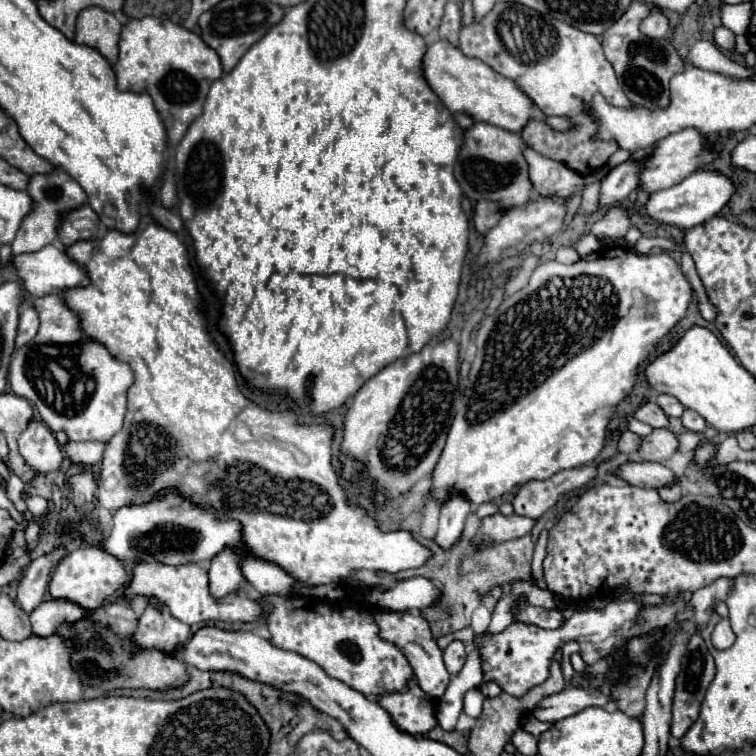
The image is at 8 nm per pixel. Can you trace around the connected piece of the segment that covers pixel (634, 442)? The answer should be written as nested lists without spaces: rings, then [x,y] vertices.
[[[629,430],[621,432],[619,442],[617,442],[617,448],[619,448],[619,452],[625,452],[625,454],[635,452],[639,448],[639,436],[633,434],[633,432],[629,432]]]

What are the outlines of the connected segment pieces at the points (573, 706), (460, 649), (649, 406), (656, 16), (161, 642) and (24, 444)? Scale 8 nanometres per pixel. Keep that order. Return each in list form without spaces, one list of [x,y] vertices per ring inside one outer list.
[[[565,688],[557,694],[545,696],[535,710],[531,712],[537,720],[543,722],[557,722],[563,720],[567,716],[577,714],[579,710],[587,708],[587,706],[603,706],[609,700],[609,696],[605,696],[599,690],[589,690],[589,688]]]
[[[453,640],[445,650],[443,650],[443,658],[445,658],[445,666],[451,674],[457,674],[467,658],[467,646],[459,640]]]
[[[653,400],[645,402],[643,406],[639,406],[633,416],[635,416],[637,420],[653,426],[653,428],[667,428],[667,416],[663,414],[663,410],[661,410]]]
[[[653,6],[649,16],[643,18],[641,22],[641,30],[643,34],[647,34],[649,38],[663,38],[669,34],[669,18],[663,14],[661,8]]]
[[[151,600],[139,620],[135,642],[139,648],[157,648],[161,652],[173,654],[187,642],[189,636],[191,628],[187,624],[171,618],[165,608],[157,608],[157,602]]]
[[[31,420],[17,442],[19,442],[19,454],[25,458],[25,464],[33,472],[45,474],[51,470],[59,470],[63,454],[53,432],[43,422]]]

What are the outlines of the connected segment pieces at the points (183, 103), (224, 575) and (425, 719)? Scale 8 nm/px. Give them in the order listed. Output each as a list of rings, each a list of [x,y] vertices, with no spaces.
[[[147,16],[143,20],[133,18],[123,26],[115,74],[121,90],[145,92],[153,98],[155,110],[167,128],[167,144],[177,146],[191,122],[199,116],[199,110],[203,110],[211,82],[223,76],[223,66],[219,54],[199,34],[167,18]]]
[[[223,548],[219,554],[215,554],[209,562],[209,592],[213,598],[221,600],[229,594],[237,594],[241,586],[247,582],[241,570],[243,556],[235,552],[233,548]]]
[[[411,678],[405,692],[389,692],[377,696],[379,706],[383,706],[393,724],[407,734],[427,734],[435,724],[435,700],[425,694],[417,680]]]

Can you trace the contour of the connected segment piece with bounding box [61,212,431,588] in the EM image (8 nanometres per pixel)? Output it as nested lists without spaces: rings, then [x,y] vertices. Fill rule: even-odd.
[[[143,212],[141,222],[139,222],[135,232],[123,234],[123,232],[115,230],[115,228],[109,228],[103,238],[73,242],[71,246],[65,248],[65,254],[87,272],[89,284],[87,286],[77,286],[77,288],[65,288],[61,292],[63,302],[67,304],[67,308],[71,312],[75,312],[79,316],[81,332],[87,338],[103,344],[117,360],[129,364],[133,374],[135,374],[135,382],[127,390],[127,414],[125,414],[123,428],[107,442],[105,454],[103,454],[103,460],[101,460],[99,492],[97,492],[97,500],[99,500],[101,506],[115,512],[115,510],[119,510],[123,506],[147,504],[147,502],[157,498],[157,492],[161,492],[165,488],[175,488],[181,498],[193,502],[195,506],[205,508],[205,510],[215,510],[219,520],[237,520],[241,524],[241,530],[243,530],[241,538],[243,538],[243,544],[245,544],[245,552],[249,556],[261,558],[265,562],[275,562],[279,568],[287,570],[287,574],[291,574],[295,578],[295,588],[313,588],[313,586],[323,586],[323,584],[337,584],[337,582],[347,580],[353,572],[357,572],[361,568],[367,568],[367,570],[373,570],[373,572],[383,570],[383,572],[395,574],[399,570],[423,566],[425,560],[431,558],[431,552],[425,546],[421,546],[419,542],[415,542],[409,532],[403,532],[403,530],[381,532],[375,526],[375,522],[361,508],[353,508],[353,506],[347,504],[345,490],[341,488],[339,476],[337,476],[337,472],[333,470],[333,464],[331,464],[331,436],[333,436],[331,426],[327,426],[327,424],[323,424],[323,426],[299,426],[293,414],[289,414],[289,412],[285,412],[285,414],[267,412],[267,410],[255,406],[253,402],[249,402],[241,394],[241,390],[237,388],[233,364],[229,364],[229,360],[217,350],[217,346],[213,344],[213,340],[207,334],[205,318],[203,318],[203,314],[199,314],[201,296],[197,292],[195,276],[193,276],[191,266],[189,266],[187,250],[171,230],[155,224],[155,220],[147,212]]]

